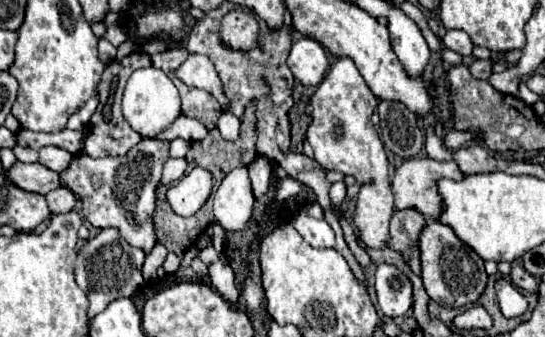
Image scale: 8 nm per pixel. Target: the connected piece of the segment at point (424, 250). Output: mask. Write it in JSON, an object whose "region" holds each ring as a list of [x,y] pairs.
{"region":[[[427,222],[427,226],[421,232],[419,246],[423,270],[421,278],[431,300],[435,300],[439,306],[445,308],[461,308],[479,300],[487,284],[483,260],[469,246],[465,246],[449,226],[441,222]]]}

